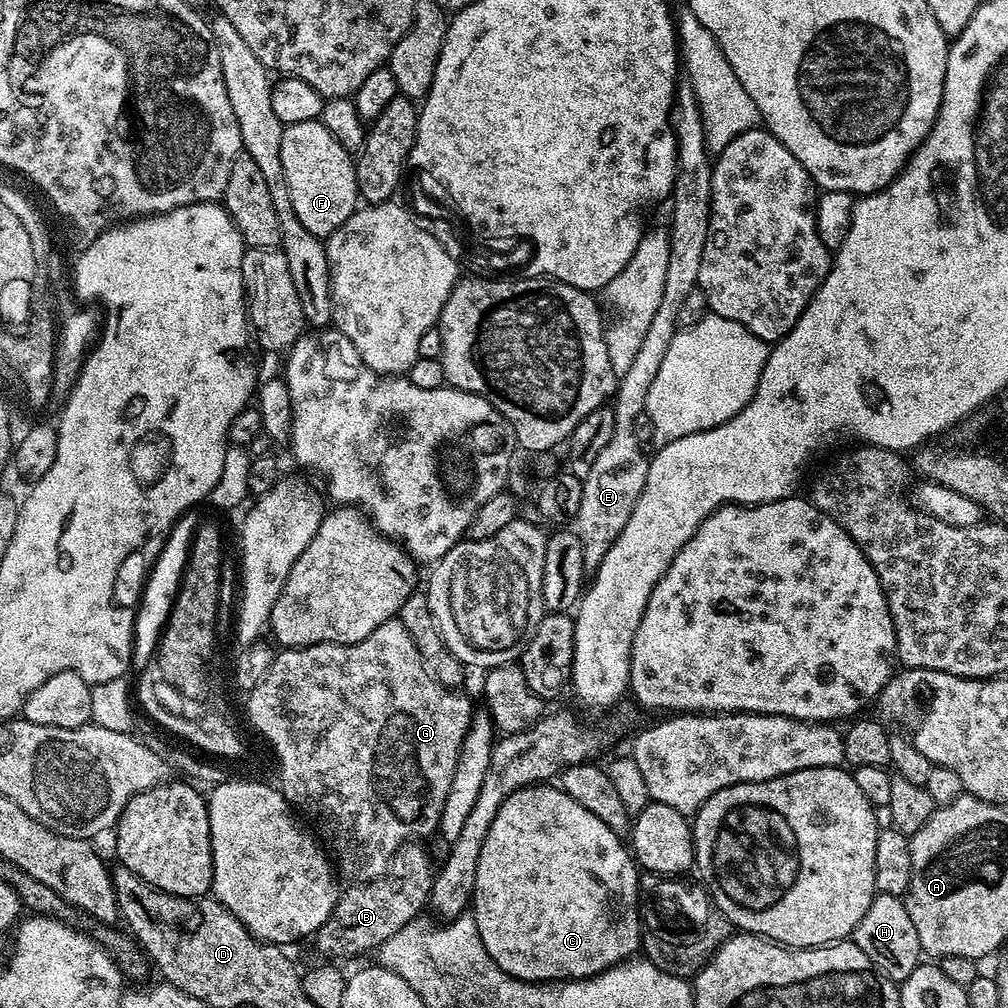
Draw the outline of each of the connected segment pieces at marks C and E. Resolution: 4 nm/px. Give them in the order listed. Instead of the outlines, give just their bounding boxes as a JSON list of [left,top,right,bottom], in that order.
[[470,782,642,982],[574,82,713,574]]

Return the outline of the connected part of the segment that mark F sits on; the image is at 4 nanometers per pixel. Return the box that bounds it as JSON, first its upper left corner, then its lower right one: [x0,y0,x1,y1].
[282,119,358,238]

